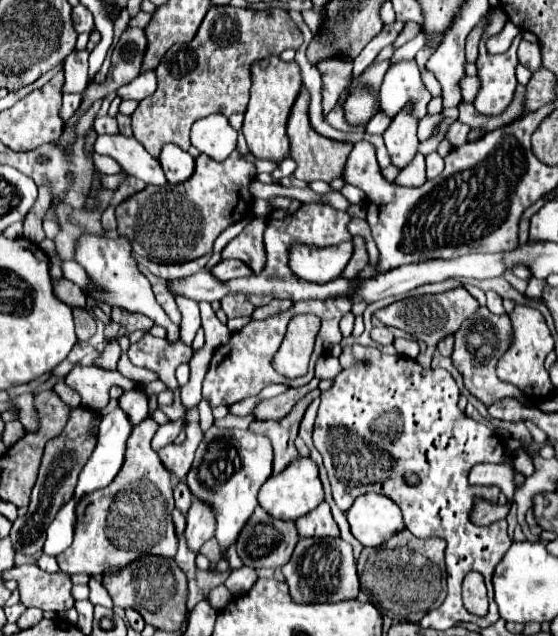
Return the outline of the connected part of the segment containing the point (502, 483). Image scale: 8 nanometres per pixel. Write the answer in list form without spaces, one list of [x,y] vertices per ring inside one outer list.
[[[508,460],[500,464],[476,464],[469,472],[468,481],[472,485],[496,485],[508,500],[512,500],[512,492],[516,488],[514,466]]]

